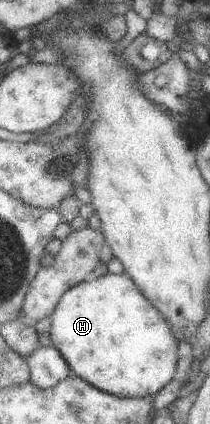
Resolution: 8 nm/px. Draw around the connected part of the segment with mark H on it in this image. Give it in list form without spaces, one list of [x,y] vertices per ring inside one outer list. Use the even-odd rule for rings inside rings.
[[[121,272],[89,277],[67,290],[50,313],[48,336],[70,373],[122,398],[153,396],[175,378],[177,343],[169,324]]]

